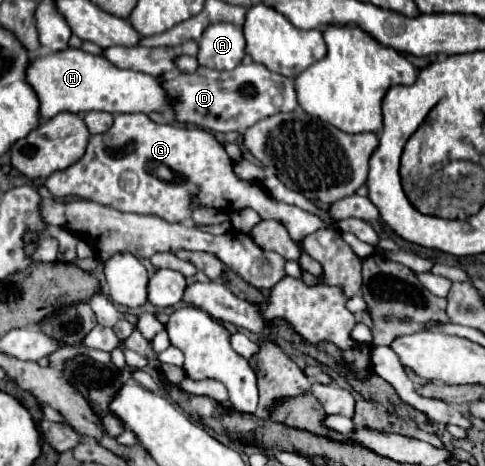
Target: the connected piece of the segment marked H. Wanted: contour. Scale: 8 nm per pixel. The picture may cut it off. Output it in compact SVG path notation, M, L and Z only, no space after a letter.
M74 48L50 56L32 58L26 78L38 94L38 100L42 104L40 114L44 120L56 116L58 112L86 114L92 110L102 110L110 114L162 114L172 112L174 106L168 92L164 92L162 78L134 70L120 70L114 64L110 64L104 56L94 56Z

